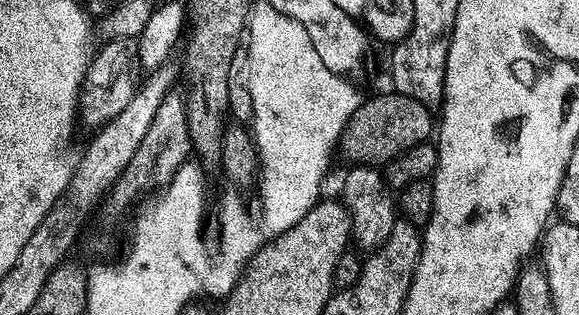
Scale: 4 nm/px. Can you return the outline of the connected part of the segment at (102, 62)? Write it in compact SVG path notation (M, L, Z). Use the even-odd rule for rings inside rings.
M137 37L114 38L101 45L92 57L84 85L80 88L78 101L78 112L83 123L85 120L88 124L96 124L95 126L103 126L118 114L122 114L122 110L126 110L126 106L130 103L130 98L134 98L142 79L140 46Z

